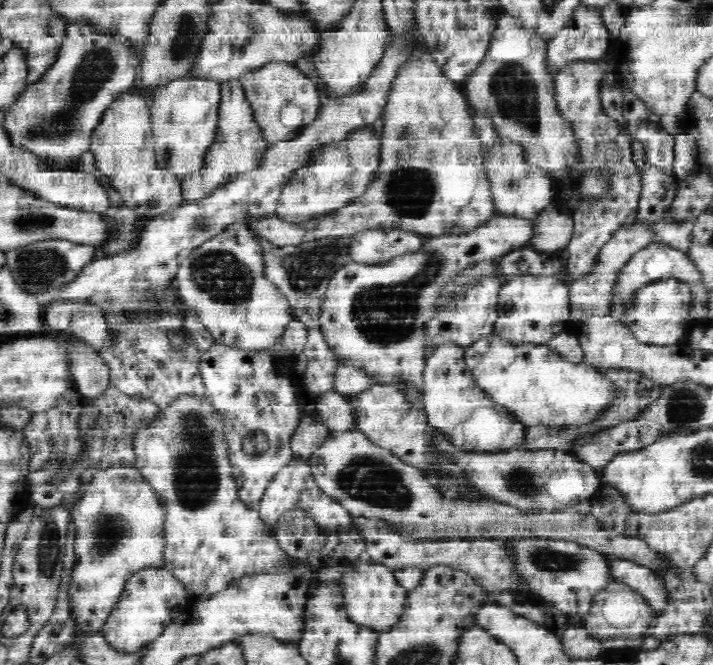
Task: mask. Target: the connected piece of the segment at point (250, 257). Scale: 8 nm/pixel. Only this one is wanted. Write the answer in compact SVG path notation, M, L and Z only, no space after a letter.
M232 222L228 224L220 235L206 240L180 264L176 282L182 302L196 312L200 322L216 341L221 341L229 347L250 350L256 353L274 352L274 348L283 343L283 334L286 326L292 321L292 312L286 297L268 282L262 275L262 255L259 243L250 233L247 222Z

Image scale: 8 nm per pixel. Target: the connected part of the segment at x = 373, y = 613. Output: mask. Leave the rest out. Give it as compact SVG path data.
M366 554L356 558L349 556L334 565L340 567L340 576L336 582L340 582L338 587L342 588L342 607L351 621L364 626L369 632L384 632L394 622L398 622L406 600L406 589L397 581L395 569L388 568Z

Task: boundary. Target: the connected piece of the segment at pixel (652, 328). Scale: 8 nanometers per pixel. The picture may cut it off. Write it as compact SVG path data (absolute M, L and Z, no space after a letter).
M666 278L636 288L622 300L623 316L618 319L622 325L644 344L683 343L684 332L690 330L690 308L692 308L692 284L677 278Z

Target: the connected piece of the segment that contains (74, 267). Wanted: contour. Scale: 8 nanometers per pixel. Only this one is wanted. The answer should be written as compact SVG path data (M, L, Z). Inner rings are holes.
M64 238L40 240L5 252L6 264L16 285L39 299L54 289L64 288L67 284L73 283L84 268L100 255L100 248L74 243Z

